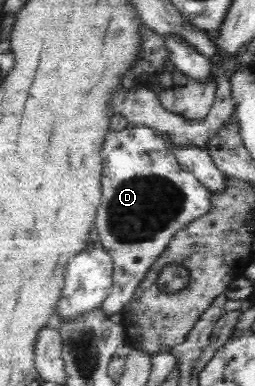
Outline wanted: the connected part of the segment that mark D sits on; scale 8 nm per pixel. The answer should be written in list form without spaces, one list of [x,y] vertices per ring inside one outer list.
[[[128,125],[121,131],[110,130],[105,135],[100,154],[103,164],[101,202],[97,207],[95,228],[100,235],[98,245],[111,255],[113,262],[111,293],[102,303],[103,313],[110,319],[114,314],[122,314],[146,273],[167,249],[173,235],[210,211],[211,193],[178,163],[171,144],[165,137],[146,126]]]

